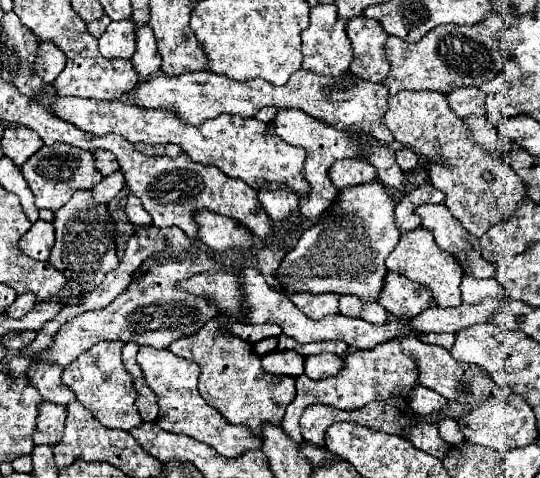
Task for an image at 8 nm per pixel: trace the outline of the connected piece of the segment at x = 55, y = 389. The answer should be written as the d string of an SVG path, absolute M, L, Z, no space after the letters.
M37 359L27 369L27 377L41 391L45 401L55 401L55 403L67 405L75 399L75 393L61 381L61 373L63 373L63 367L49 365L43 359Z

